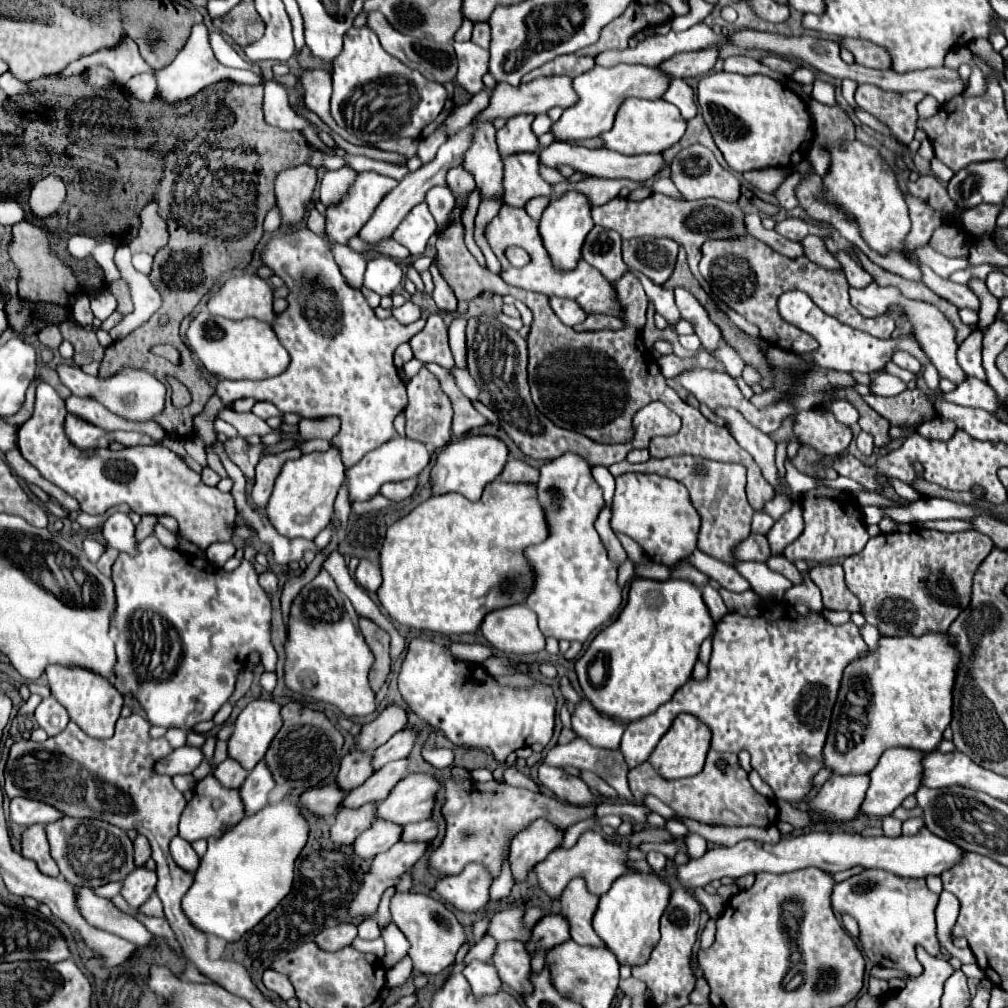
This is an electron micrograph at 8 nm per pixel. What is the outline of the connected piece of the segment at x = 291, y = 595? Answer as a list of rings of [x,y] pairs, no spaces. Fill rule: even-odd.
[[[317,555],[315,557],[315,561],[313,563],[309,563],[307,565],[307,569],[301,573],[301,575],[297,575],[297,577],[293,577],[293,579],[289,579],[285,585],[283,585],[283,595],[281,595],[281,611],[283,611],[283,621],[285,621],[285,625],[287,625],[287,615],[289,615],[289,609],[291,609],[291,603],[293,603],[293,599],[297,597],[297,593],[319,573],[319,569],[321,569],[321,563],[323,563],[323,559],[325,559],[325,555]]]

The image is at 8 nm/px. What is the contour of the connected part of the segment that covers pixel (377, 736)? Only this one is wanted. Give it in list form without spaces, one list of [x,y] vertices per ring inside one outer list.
[[[399,703],[387,705],[375,717],[375,721],[371,721],[363,727],[363,733],[357,741],[357,749],[373,751],[379,745],[387,743],[397,731],[401,731],[407,725],[407,715],[409,715],[409,709],[405,705],[399,705]]]

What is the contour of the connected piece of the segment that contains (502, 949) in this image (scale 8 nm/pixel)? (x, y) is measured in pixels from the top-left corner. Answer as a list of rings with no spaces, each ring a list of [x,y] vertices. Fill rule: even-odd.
[[[521,941],[497,943],[497,949],[491,957],[491,963],[495,965],[501,981],[507,983],[511,989],[515,989],[519,995],[525,991],[533,991],[529,983],[529,975],[531,975],[529,961],[531,955],[527,953]]]

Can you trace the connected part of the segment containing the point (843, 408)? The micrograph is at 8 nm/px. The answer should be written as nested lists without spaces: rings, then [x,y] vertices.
[[[837,399],[835,403],[831,403],[831,413],[835,415],[835,419],[839,419],[843,425],[853,425],[859,419],[859,413],[855,411],[855,407],[851,403],[847,403],[845,399]]]

